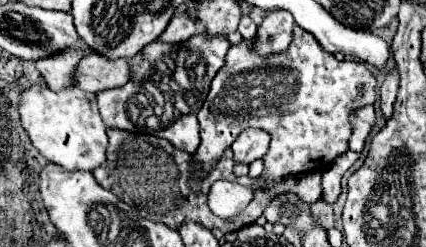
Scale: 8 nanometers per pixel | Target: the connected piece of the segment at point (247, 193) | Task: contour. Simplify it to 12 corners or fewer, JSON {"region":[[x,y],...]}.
{"region":[[219,180],[209,191],[209,209],[217,217],[241,213],[255,187]]}

